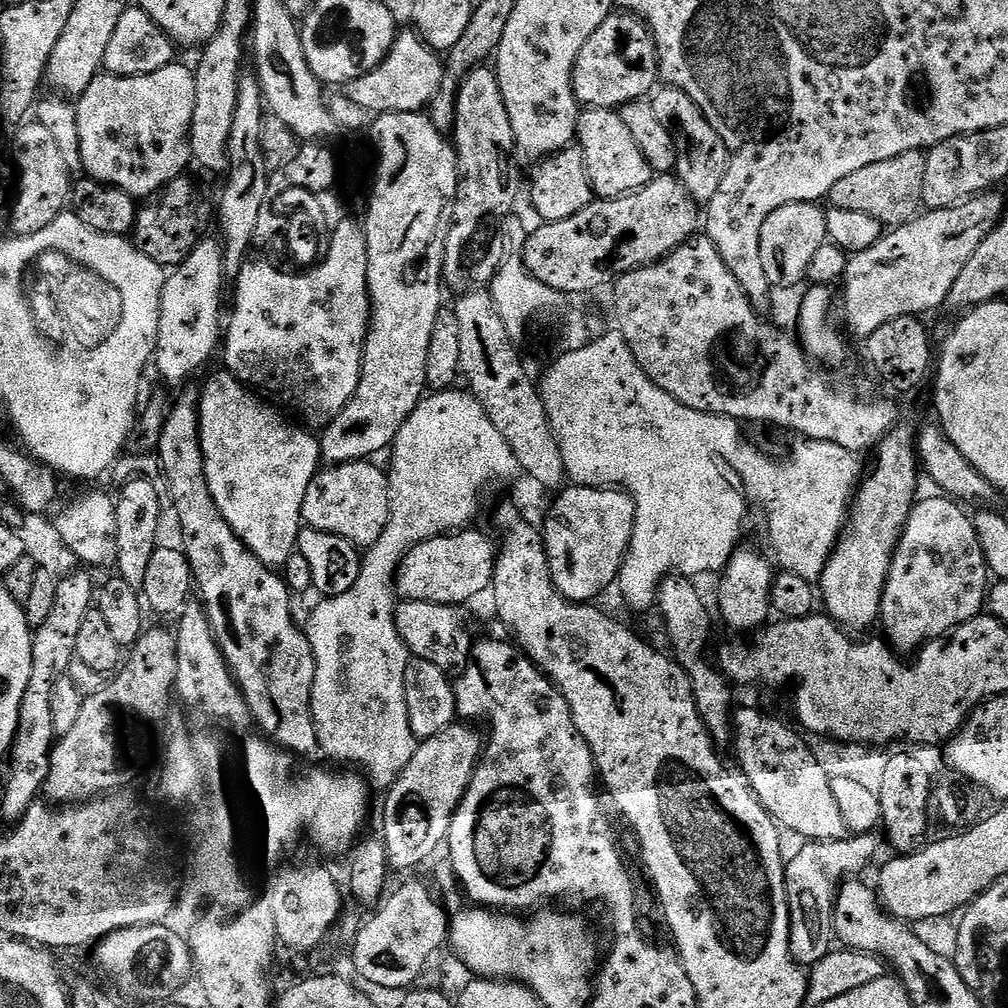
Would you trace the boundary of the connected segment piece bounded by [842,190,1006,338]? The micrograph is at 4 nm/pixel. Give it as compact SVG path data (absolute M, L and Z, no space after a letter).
M989 190L956 204L953 208L934 208L921 211L910 222L897 224L891 230L885 231L870 250L851 253L848 265L844 271L842 289L844 288L844 320L848 323L847 331L860 338L866 338L878 330L878 326L886 326L886 322L894 322L894 318L903 316L923 317L924 312L932 312L935 308L944 308L948 303L948 295L958 282L958 274L962 274L962 266L970 262L970 257L978 246L988 237L1001 216L1005 215L1004 196L1000 190Z

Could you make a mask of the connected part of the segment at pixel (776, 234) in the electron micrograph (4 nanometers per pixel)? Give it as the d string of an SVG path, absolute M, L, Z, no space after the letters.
M819 203L787 204L766 218L766 226L762 226L760 249L762 266L772 285L780 287L781 284L784 288L792 288L807 277L810 262L814 262L814 254L818 254L818 246L828 240L825 209L820 207Z

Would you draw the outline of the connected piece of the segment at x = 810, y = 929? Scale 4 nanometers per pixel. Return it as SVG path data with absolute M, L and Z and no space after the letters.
M856 834L843 840L818 840L801 843L801 848L791 857L787 857L784 865L784 882L786 898L788 899L788 914L790 916L790 954L801 966L817 964L834 948L834 933L832 931L832 909L836 893L845 878L857 875L856 871L867 862L868 856L876 852L876 839L872 834Z

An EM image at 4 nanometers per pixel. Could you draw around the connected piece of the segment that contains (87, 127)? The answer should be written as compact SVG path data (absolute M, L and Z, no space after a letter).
M173 62L168 64L162 70L158 70L154 74L146 74L145 76L114 76L111 74L101 74L94 78L94 82L90 82L90 86L75 101L76 117L78 118L78 142L80 143L80 162L83 171L87 173L93 180L100 181L101 184L109 184L115 188L121 188L124 192L129 192L133 198L141 198L140 196L148 196L144 198L152 198L164 191L174 180L179 180L185 175L188 164L193 163L192 147L188 141L188 131L192 125L194 118L194 98L196 97L196 74L191 67L188 68L181 62Z

